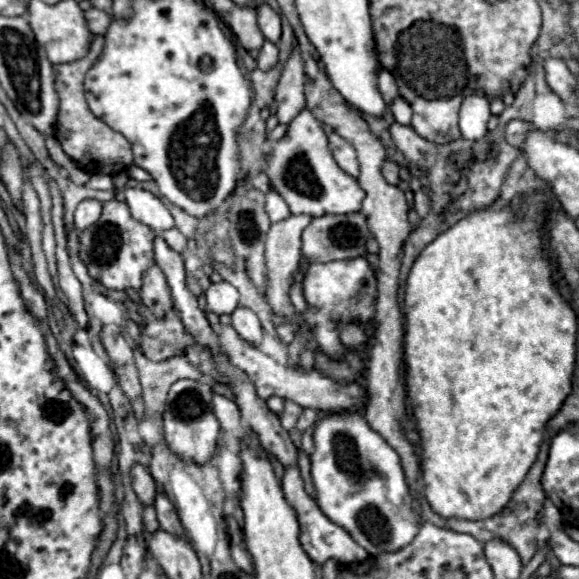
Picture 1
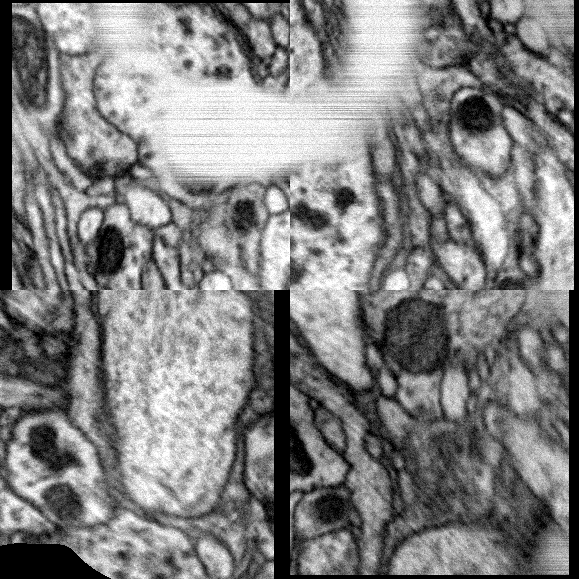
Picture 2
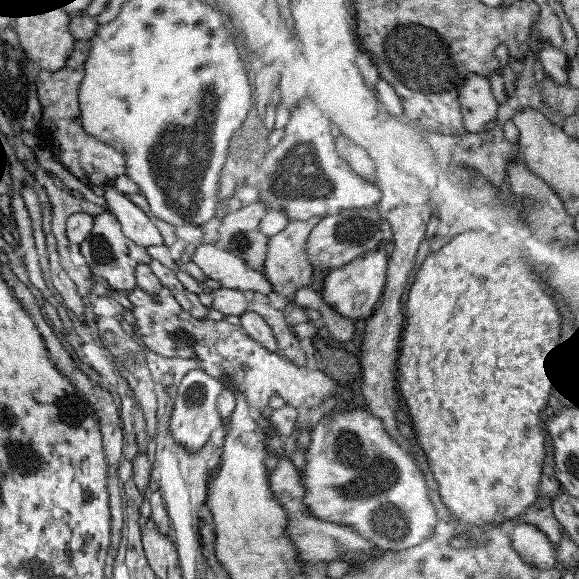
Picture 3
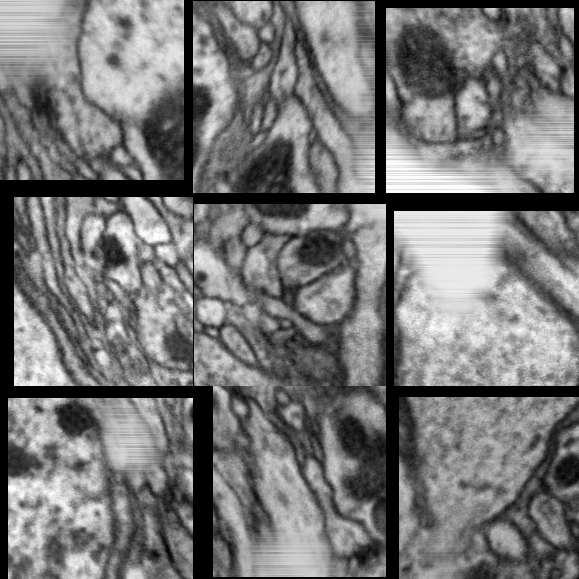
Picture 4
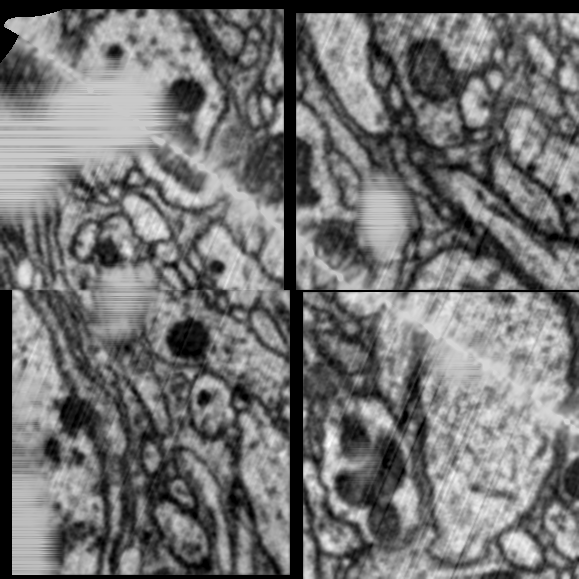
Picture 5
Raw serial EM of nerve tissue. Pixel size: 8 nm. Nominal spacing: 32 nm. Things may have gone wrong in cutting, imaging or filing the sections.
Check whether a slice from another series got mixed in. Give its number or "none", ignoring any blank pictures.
none

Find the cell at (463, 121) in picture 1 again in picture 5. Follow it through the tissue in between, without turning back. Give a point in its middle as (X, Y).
(477, 103)

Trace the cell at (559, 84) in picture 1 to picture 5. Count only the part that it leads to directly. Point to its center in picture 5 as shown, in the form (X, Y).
(543, 60)

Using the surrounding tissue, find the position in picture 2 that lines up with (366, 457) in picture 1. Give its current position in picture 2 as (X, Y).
(63, 448)

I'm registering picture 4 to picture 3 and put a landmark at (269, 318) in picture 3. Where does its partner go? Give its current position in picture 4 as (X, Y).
(245, 329)

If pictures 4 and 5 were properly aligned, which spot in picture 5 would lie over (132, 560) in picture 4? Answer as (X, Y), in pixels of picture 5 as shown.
(126, 546)

